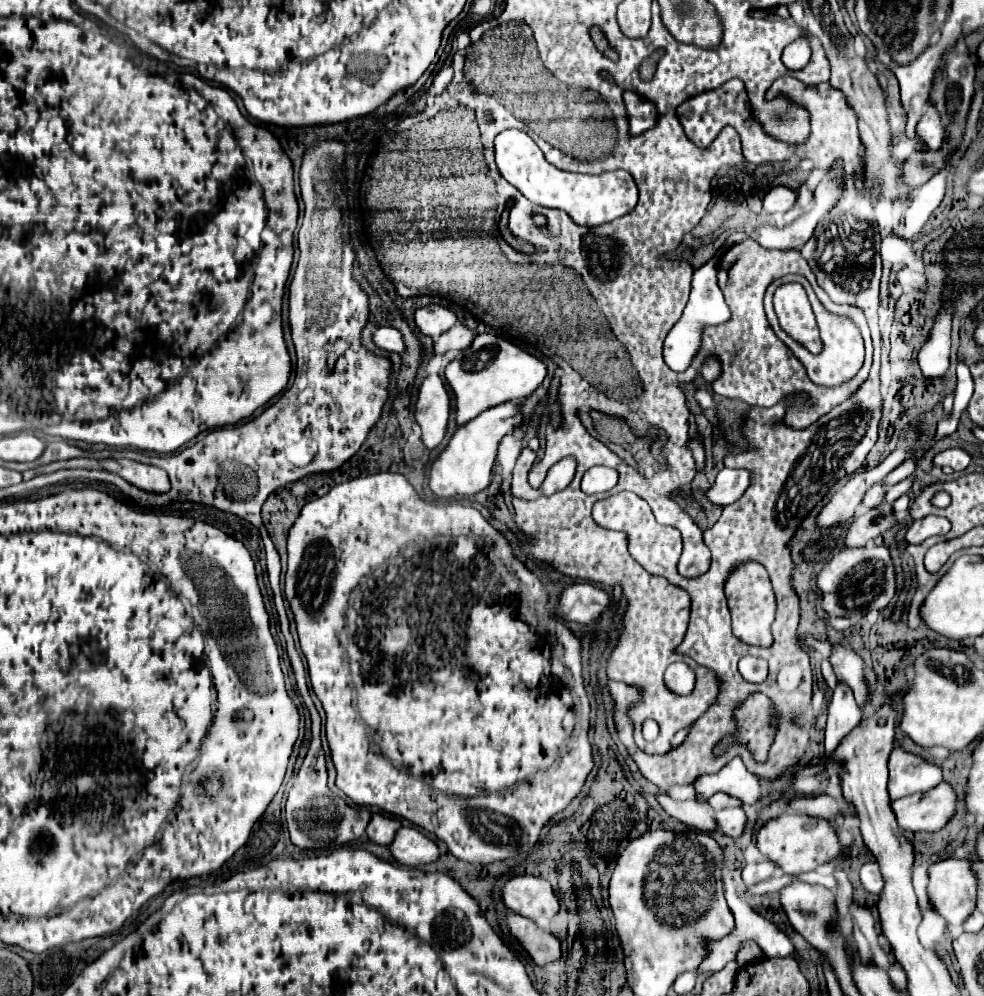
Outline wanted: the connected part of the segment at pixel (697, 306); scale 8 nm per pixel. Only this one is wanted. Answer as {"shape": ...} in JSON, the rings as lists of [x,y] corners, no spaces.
{"shape":[[[710,260],[708,264],[704,264],[702,268],[698,268],[694,272],[694,280],[692,280],[692,292],[690,292],[690,300],[688,306],[682,314],[682,318],[674,324],[674,328],[668,332],[666,342],[664,342],[664,362],[676,370],[676,372],[684,372],[690,366],[692,356],[698,352],[700,348],[700,332],[702,326],[706,324],[722,324],[730,320],[730,310],[724,302],[722,290],[718,288],[718,278],[716,278],[716,262]]]}

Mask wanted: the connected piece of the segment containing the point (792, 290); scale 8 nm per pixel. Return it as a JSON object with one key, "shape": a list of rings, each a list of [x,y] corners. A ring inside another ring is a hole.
{"shape":[[[782,284],[774,292],[774,310],[782,328],[802,342],[812,354],[820,354],[824,344],[820,340],[818,324],[810,308],[802,284]]]}

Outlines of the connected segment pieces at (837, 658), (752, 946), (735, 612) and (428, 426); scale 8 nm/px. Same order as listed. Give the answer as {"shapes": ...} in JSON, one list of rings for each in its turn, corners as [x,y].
{"shapes":[[[[828,640],[830,644],[830,664],[834,666],[834,672],[838,676],[840,682],[846,682],[854,696],[856,696],[856,702],[860,706],[864,706],[868,702],[868,690],[866,690],[866,680],[864,680],[864,662],[862,658],[848,646],[848,644],[842,644],[842,642],[832,642]]],[[[742,942],[738,952],[736,952],[736,962],[742,964],[742,966],[746,966],[750,962],[756,962],[760,958],[764,958],[764,952],[760,952],[756,942]]],[[[756,562],[742,564],[740,570],[736,570],[728,582],[725,584],[725,595],[727,598],[728,608],[732,610],[732,624],[734,624],[734,636],[748,644],[762,644],[770,646],[772,636],[770,636],[770,624],[774,622],[776,614],[776,596],[772,592],[768,574],[764,566]]],[[[438,374],[426,376],[414,404],[414,418],[422,430],[422,442],[426,448],[432,450],[442,442],[448,424],[448,412],[450,398],[442,378]]]]}

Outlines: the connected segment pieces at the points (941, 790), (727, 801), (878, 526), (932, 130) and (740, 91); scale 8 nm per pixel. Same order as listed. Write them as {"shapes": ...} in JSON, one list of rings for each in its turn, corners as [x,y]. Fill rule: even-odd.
{"shapes":[[[[940,782],[936,788],[928,792],[916,792],[912,796],[904,796],[894,800],[892,812],[902,830],[940,830],[954,814],[956,794],[950,784]]],[[[722,792],[714,794],[708,802],[710,802],[710,806],[712,806],[714,810],[722,810],[722,808],[728,808],[728,806],[740,806],[740,800],[732,798],[732,796],[728,796],[728,794],[722,794]]],[[[884,504],[880,510],[878,508],[864,510],[864,512],[854,516],[854,522],[850,524],[850,528],[848,528],[846,536],[844,536],[844,544],[846,544],[846,548],[864,546],[870,538],[882,534],[894,522],[896,522],[896,518],[890,512],[890,504]]],[[[928,108],[922,118],[916,124],[916,138],[932,150],[938,150],[942,146],[942,138],[944,138],[944,126],[938,120],[938,112],[936,108]]],[[[728,80],[728,84],[722,84],[716,90],[708,90],[702,92],[690,100],[686,100],[680,108],[678,108],[678,118],[686,130],[686,136],[700,148],[706,148],[717,137],[718,132],[722,130],[722,126],[734,126],[740,134],[742,140],[742,152],[746,162],[752,164],[752,136],[766,136],[762,132],[762,128],[750,118],[750,102],[746,96],[746,90],[742,88],[742,80]]]]}

